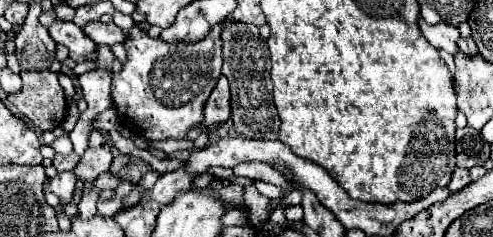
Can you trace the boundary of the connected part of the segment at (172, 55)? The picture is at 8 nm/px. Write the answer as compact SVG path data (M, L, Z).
M217 24L209 36L195 44L165 44L161 38L149 38L141 28L133 26L127 32L127 64L119 74L113 76L113 108L119 120L135 136L145 140L165 140L165 138L185 138L187 132L201 124L203 104L209 98L221 76L221 24Z

